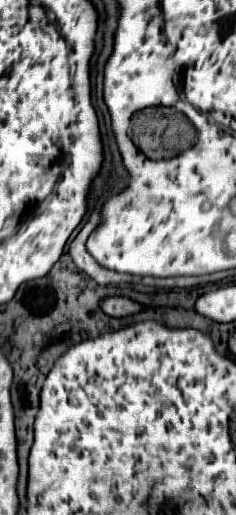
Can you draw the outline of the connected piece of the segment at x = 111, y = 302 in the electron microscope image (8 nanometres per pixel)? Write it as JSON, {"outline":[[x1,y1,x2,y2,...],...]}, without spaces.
{"outline":[[107,297,101,301,99,307,109,317,125,317,125,315,133,315,143,309,139,303,135,303,127,297]]}

